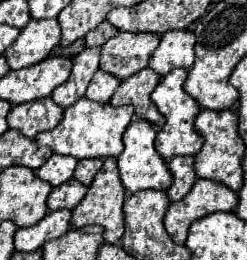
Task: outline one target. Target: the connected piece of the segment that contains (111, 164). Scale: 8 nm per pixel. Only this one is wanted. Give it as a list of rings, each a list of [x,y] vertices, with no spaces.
[[[107,157],[103,169],[95,175],[95,181],[89,185],[87,195],[83,201],[73,209],[73,219],[71,225],[75,227],[85,227],[85,225],[103,225],[105,227],[105,243],[115,243],[121,239],[125,231],[125,219],[123,219],[123,203],[125,203],[125,187],[119,179],[119,169],[117,169],[117,159]]]

